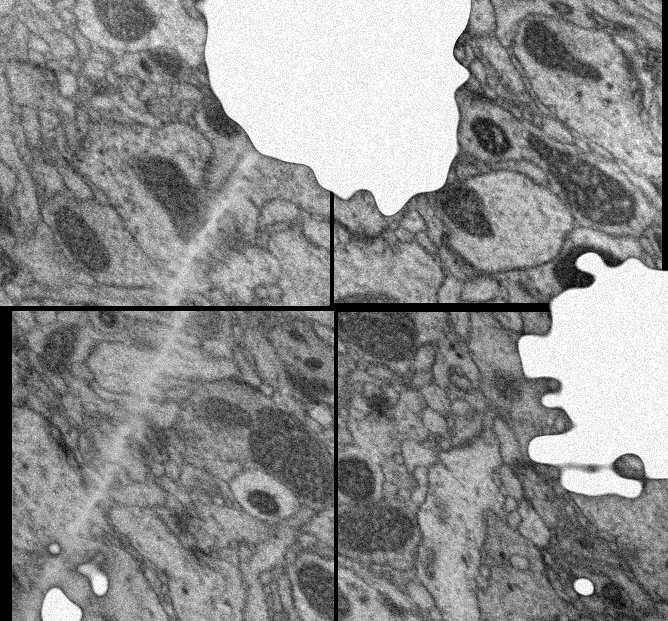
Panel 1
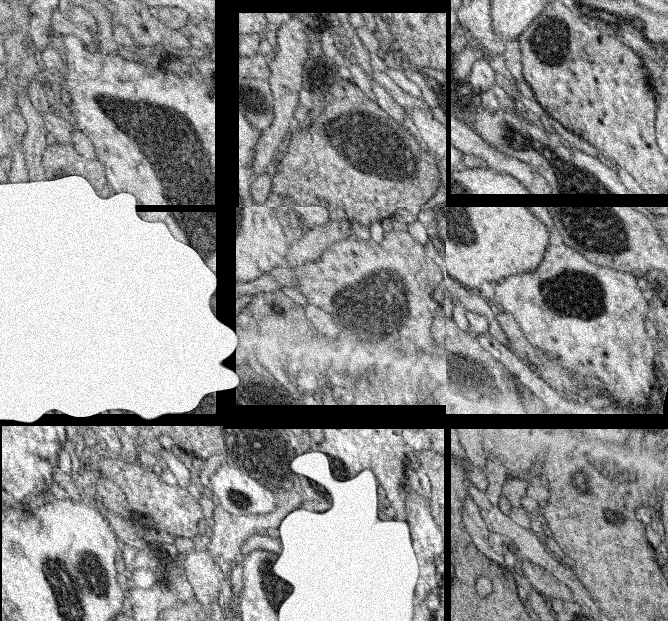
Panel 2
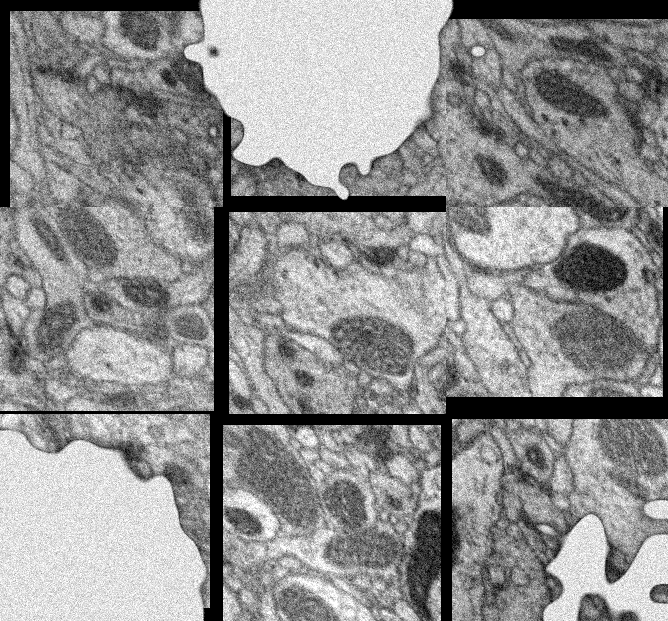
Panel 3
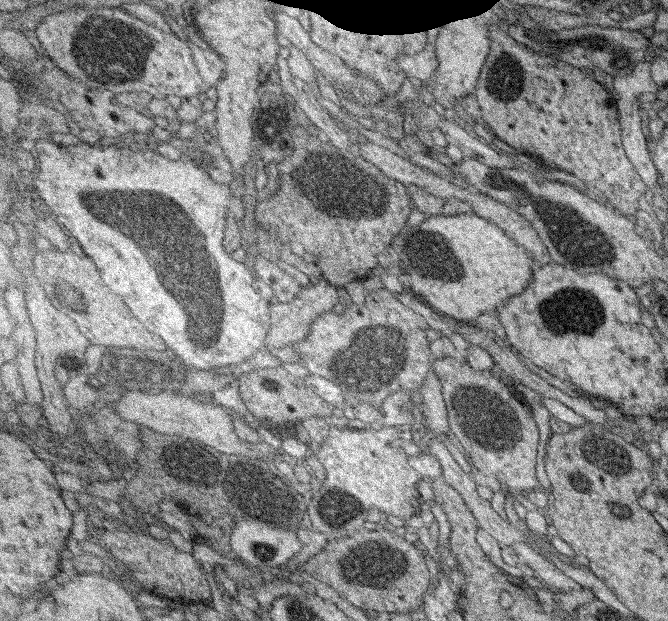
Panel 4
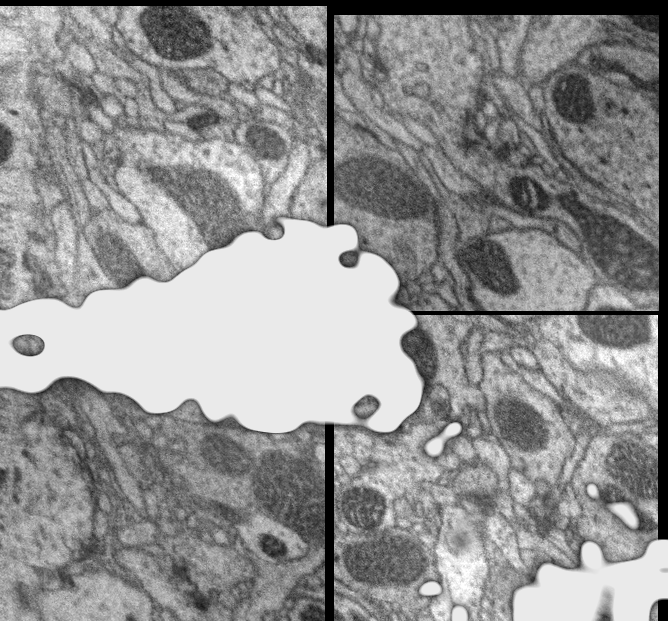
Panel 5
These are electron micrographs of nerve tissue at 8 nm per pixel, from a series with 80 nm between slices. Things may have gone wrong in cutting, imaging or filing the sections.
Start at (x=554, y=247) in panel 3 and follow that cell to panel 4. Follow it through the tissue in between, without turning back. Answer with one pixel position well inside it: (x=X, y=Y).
(x=462, y=266)

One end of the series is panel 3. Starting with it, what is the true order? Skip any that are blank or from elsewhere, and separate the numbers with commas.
3, 1, 5, 2, 4

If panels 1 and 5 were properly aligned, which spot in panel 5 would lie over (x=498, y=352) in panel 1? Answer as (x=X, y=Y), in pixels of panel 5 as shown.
(x=516, y=391)

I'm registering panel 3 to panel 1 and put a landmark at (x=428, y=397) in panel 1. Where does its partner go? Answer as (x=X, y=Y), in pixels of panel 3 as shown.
(x=426, y=409)

